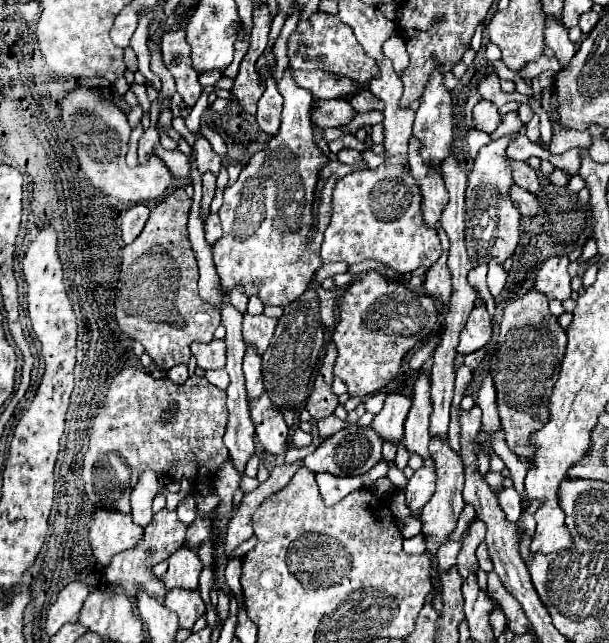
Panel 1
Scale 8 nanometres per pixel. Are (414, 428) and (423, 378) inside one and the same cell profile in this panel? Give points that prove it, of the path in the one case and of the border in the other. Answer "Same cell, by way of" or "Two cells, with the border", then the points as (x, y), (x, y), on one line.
Same cell, by way of (420, 403)

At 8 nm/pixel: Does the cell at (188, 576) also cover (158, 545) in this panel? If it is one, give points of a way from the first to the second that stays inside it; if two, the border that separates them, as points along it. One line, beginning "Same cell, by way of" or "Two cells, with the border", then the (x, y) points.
Two cells, with the border (167, 590), (164, 583), (153, 573), (153, 567), (162, 562), (162, 560), (169, 558), (178, 548), (185, 545)

